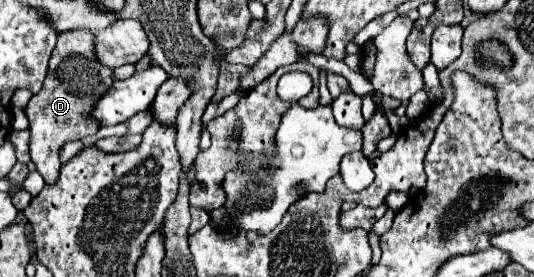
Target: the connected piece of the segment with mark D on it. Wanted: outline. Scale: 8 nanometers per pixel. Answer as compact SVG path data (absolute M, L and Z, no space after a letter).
M84 28L60 32L50 58L46 82L42 90L34 94L24 108L30 122L30 156L46 184L54 184L54 180L58 180L58 172L62 168L60 148L66 142L90 136L100 128L100 124L92 120L88 112L110 86L112 70L96 60L94 34L86 32Z

